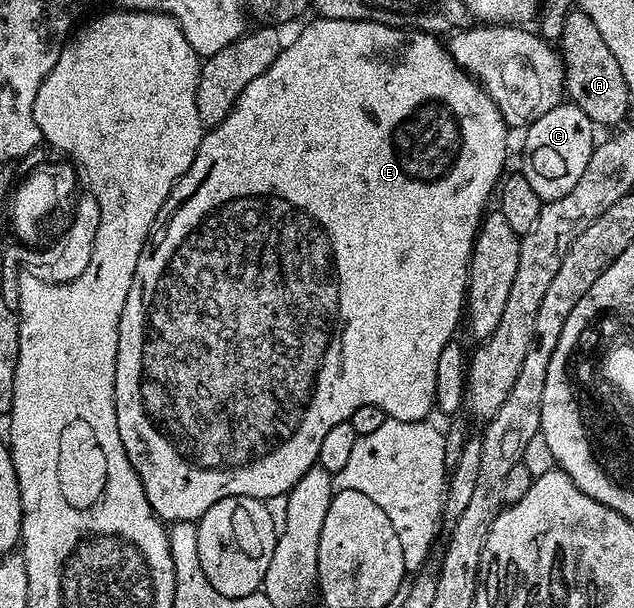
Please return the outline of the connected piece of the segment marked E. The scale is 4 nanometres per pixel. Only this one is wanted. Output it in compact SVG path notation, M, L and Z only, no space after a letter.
M314 19L298 33L294 42L287 44L278 53L278 58L264 71L264 75L256 75L244 91L236 99L232 111L219 125L207 128L202 134L202 142L196 151L196 159L192 159L192 167L172 187L168 199L160 207L156 219L150 228L150 234L142 248L136 263L136 275L132 279L132 287L128 291L128 299L124 303L124 311L118 328L118 350L116 351L116 383L114 384L114 406L116 407L116 427L120 427L120 443L124 443L124 451L142 480L148 503L152 511L163 523L180 521L197 522L199 517L220 499L229 497L257 497L265 499L272 495L287 494L318 460L320 442L328 430L336 427L336 423L350 420L356 407L375 405L386 412L387 418L395 421L424 421L436 409L436 375L438 360L444 347L451 344L454 332L458 329L458 321L464 317L466 300L466 278L470 271L470 253L474 250L474 234L487 208L486 200L491 200L496 186L503 180L502 168L506 165L506 120L500 115L496 103L487 95L486 90L465 73L450 57L447 46L442 45L432 33L422 33L419 29L398 29L394 25L385 25L379 21L349 21L348 19Z

